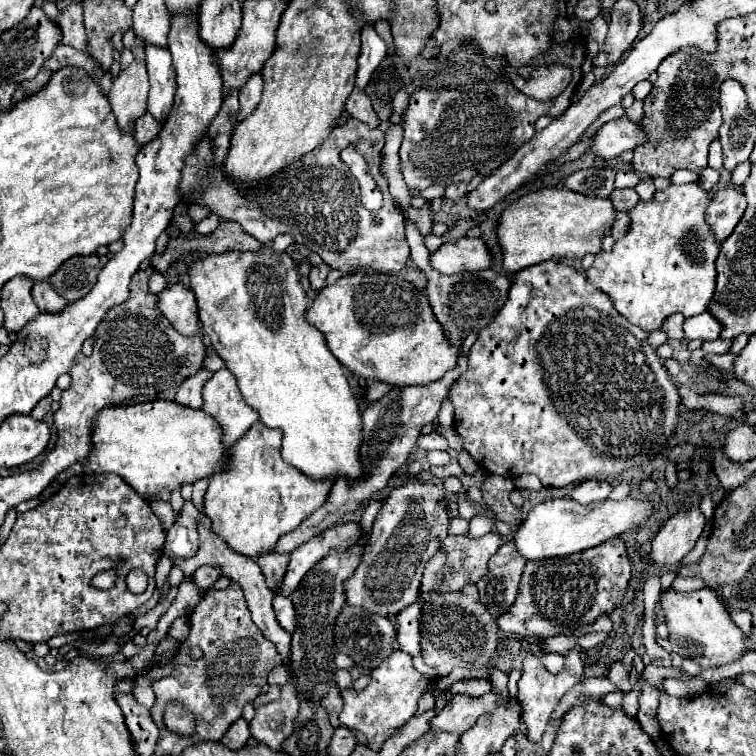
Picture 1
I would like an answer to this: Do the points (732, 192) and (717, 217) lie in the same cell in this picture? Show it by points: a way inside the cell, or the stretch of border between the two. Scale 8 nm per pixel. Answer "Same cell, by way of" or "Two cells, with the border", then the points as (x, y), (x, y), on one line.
Same cell, by way of (728, 220)

